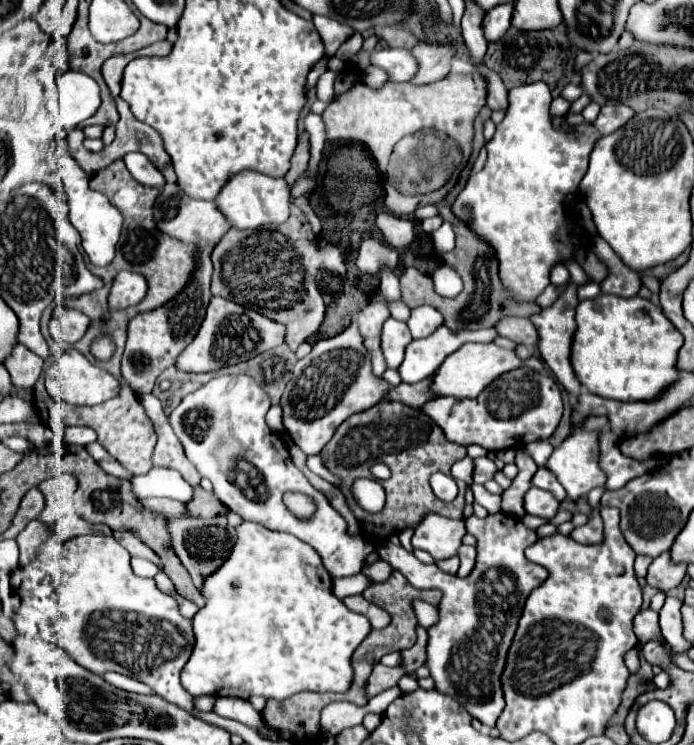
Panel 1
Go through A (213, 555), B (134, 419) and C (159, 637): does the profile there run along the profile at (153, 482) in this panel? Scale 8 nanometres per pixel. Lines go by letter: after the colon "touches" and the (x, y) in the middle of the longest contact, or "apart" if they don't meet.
A: touches (164, 497)
B: touches (142, 474)
C: apart

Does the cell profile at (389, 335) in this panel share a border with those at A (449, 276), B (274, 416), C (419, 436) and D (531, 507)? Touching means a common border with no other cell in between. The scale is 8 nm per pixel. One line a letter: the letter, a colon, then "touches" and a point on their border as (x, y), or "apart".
A: apart
B: apart
C: apart
D: apart

